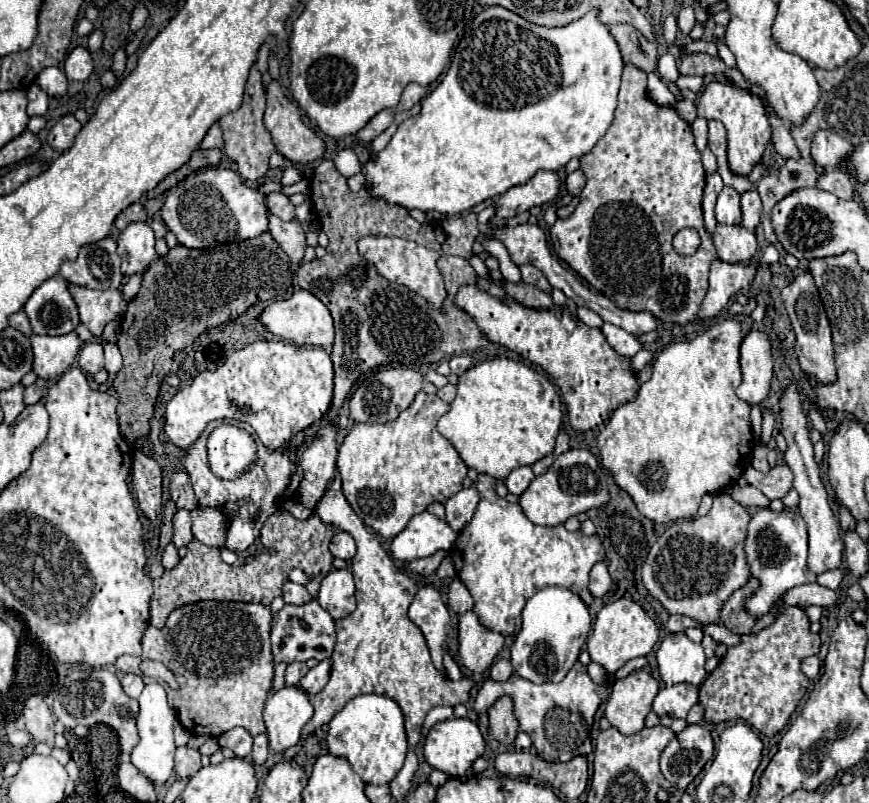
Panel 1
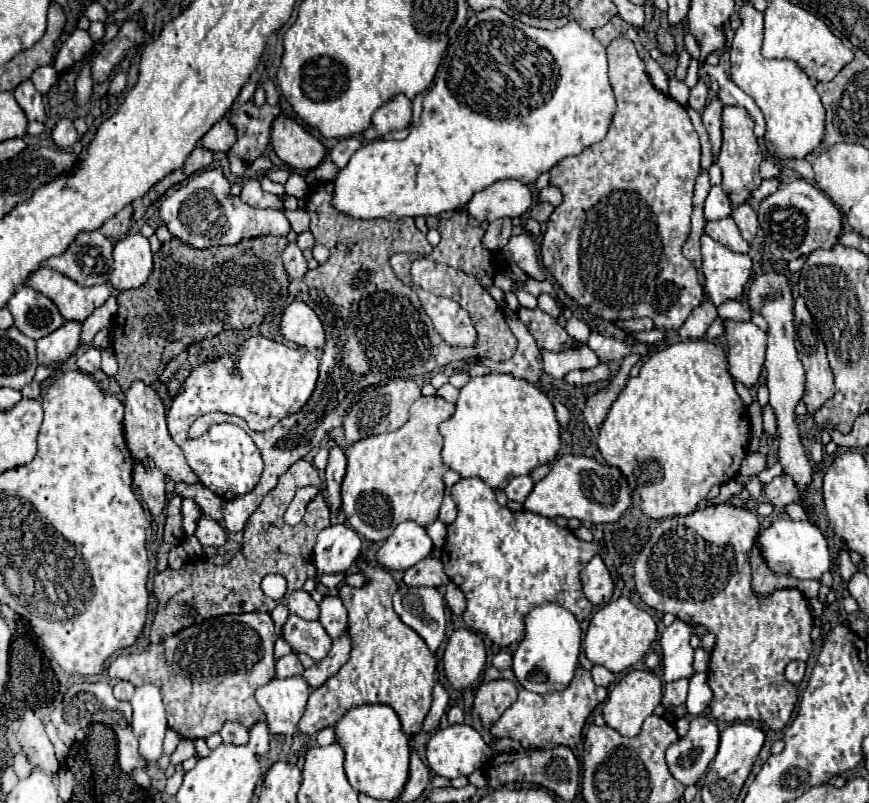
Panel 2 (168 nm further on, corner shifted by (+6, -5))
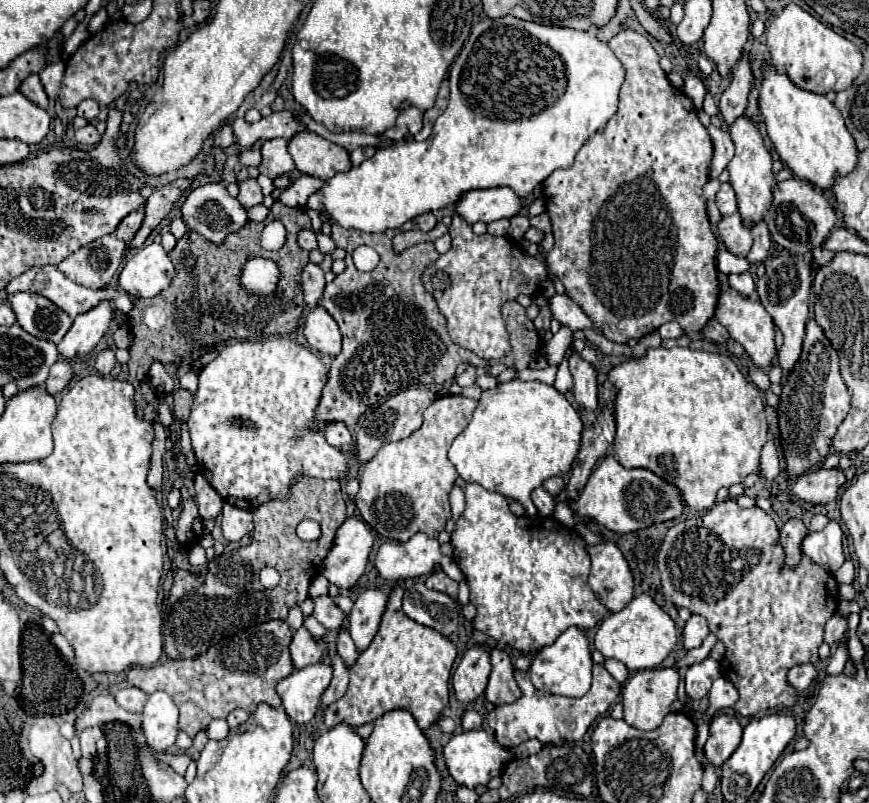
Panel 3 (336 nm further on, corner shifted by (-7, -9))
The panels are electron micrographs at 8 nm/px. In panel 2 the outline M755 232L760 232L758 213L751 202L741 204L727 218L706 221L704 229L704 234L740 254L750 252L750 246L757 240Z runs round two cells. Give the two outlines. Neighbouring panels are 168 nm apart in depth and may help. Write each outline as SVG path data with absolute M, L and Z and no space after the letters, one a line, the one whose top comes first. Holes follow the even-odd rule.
M745 202L741 204L736 210L732 211L733 220L737 223L739 227L741 236L747 243L749 247L754 244L755 232L760 232L759 222L758 222L758 213L753 209L752 203Z
M732 215L721 220L706 221L704 234L707 234L729 248L733 252L748 254L750 247L747 241L741 236L737 223L733 220Z

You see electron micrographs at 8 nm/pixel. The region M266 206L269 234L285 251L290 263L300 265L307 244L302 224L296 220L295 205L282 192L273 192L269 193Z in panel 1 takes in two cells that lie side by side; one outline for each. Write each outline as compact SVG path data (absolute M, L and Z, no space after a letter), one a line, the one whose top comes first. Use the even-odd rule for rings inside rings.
M282 192L269 193L266 206L268 212L273 213L283 221L296 220L295 205Z
M270 212L267 220L268 232L273 240L282 247L293 266L300 265L307 248L306 234L300 221L283 221Z

